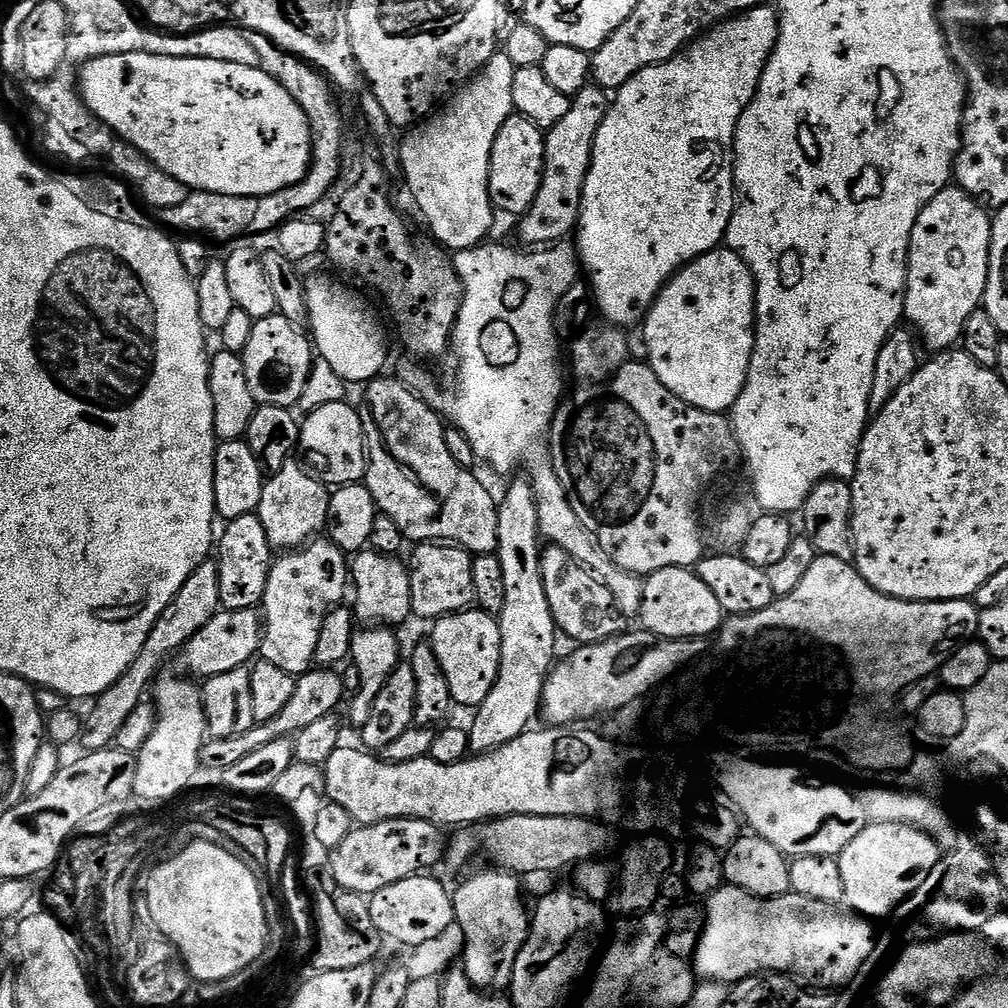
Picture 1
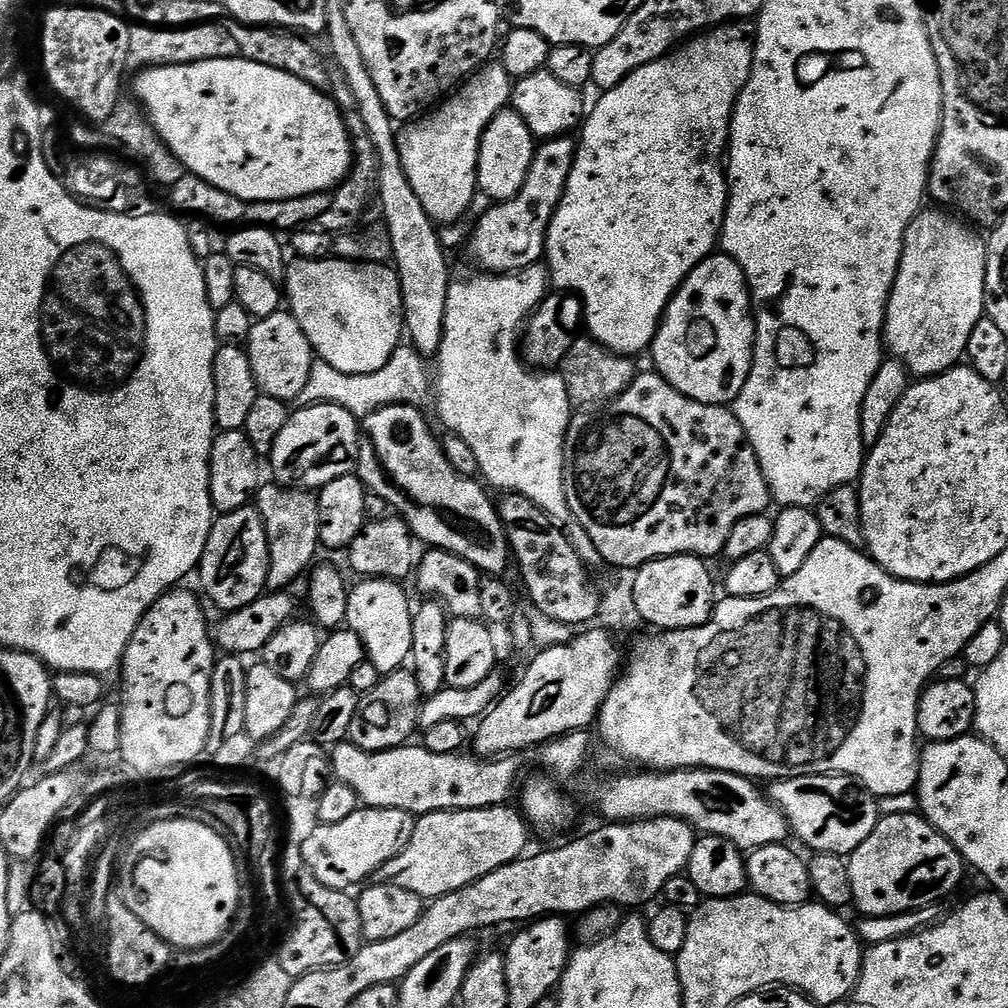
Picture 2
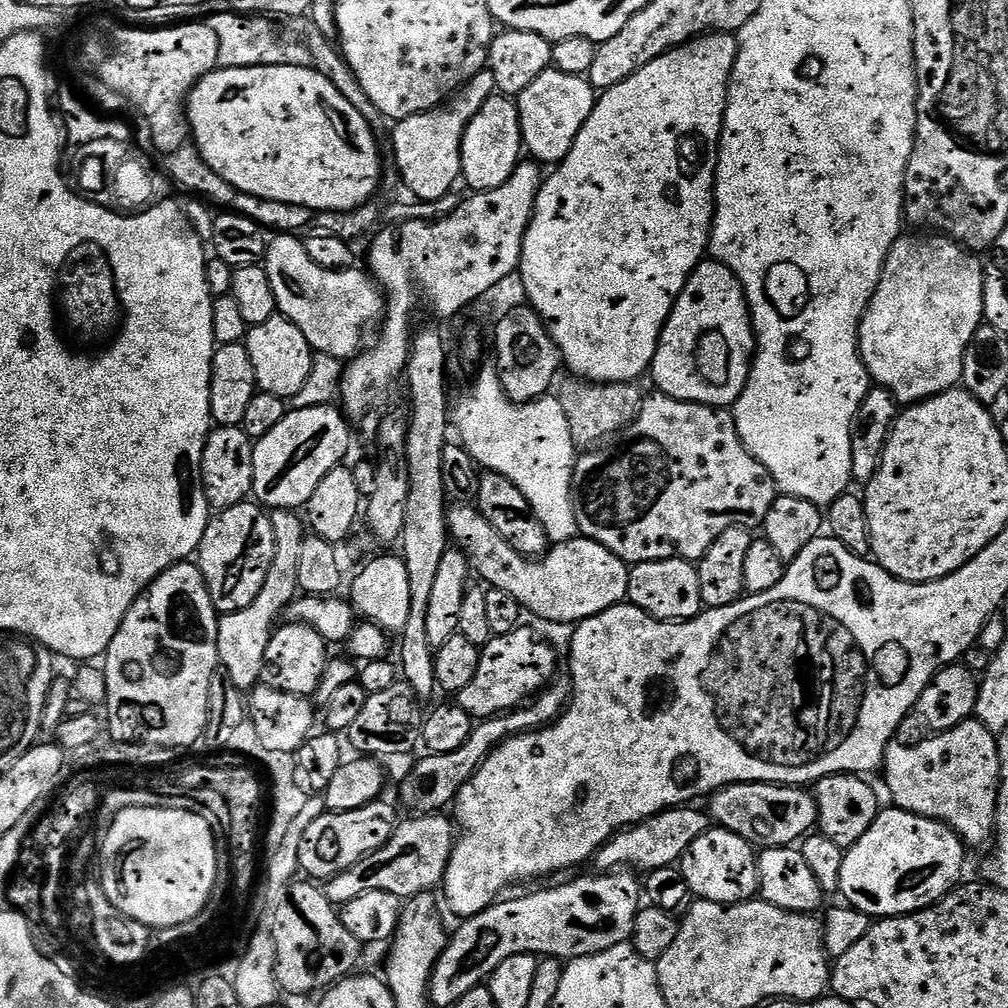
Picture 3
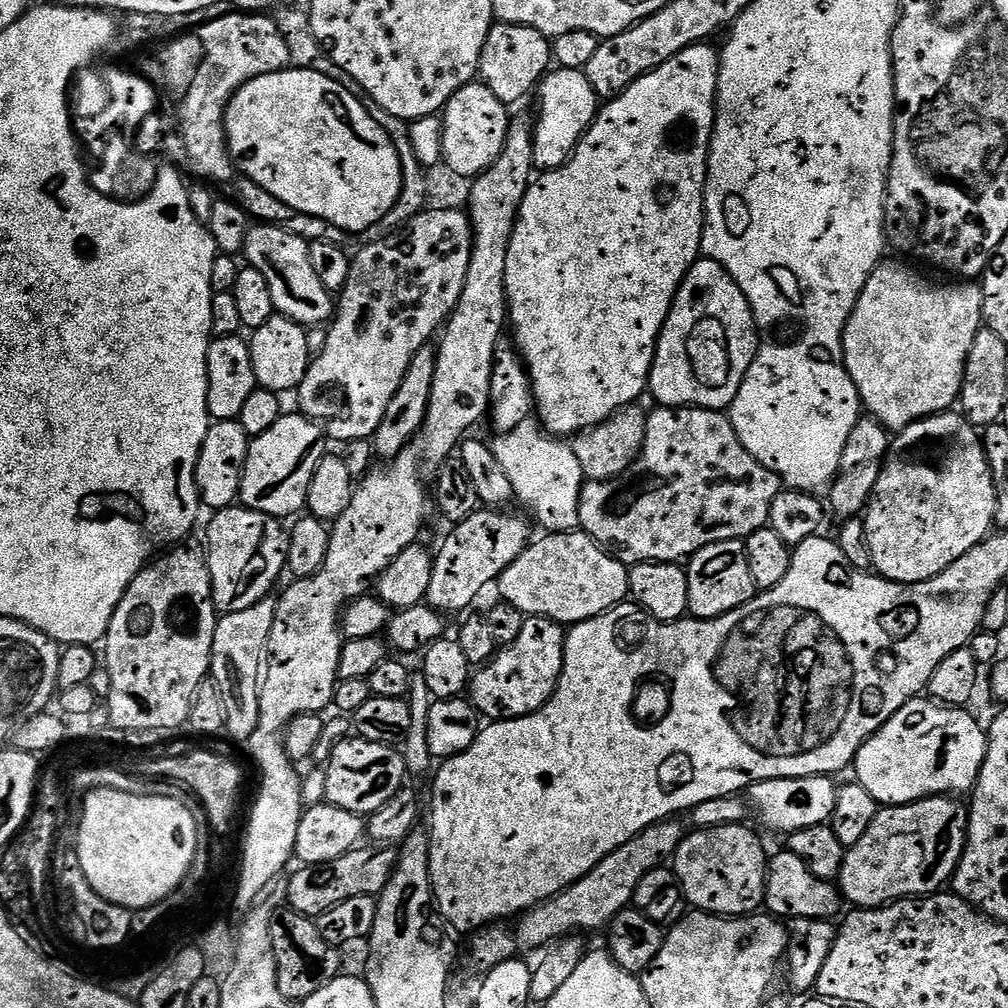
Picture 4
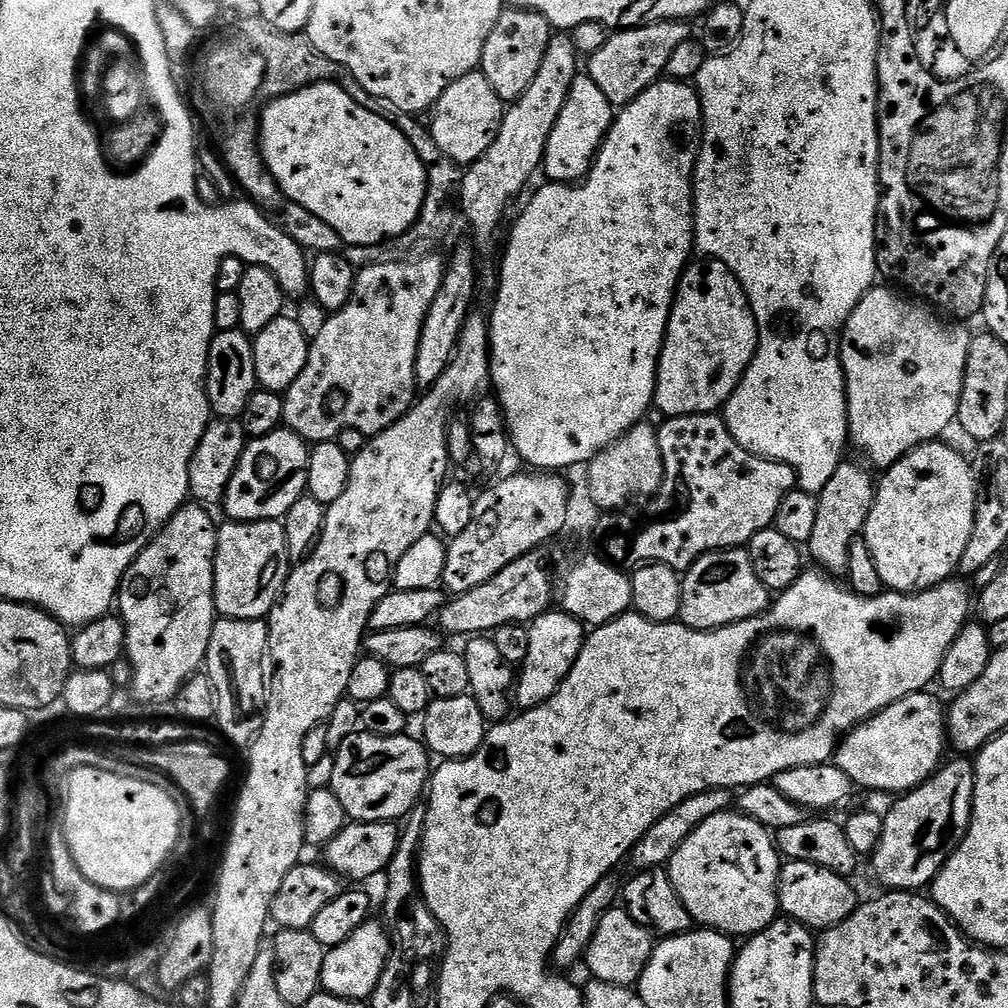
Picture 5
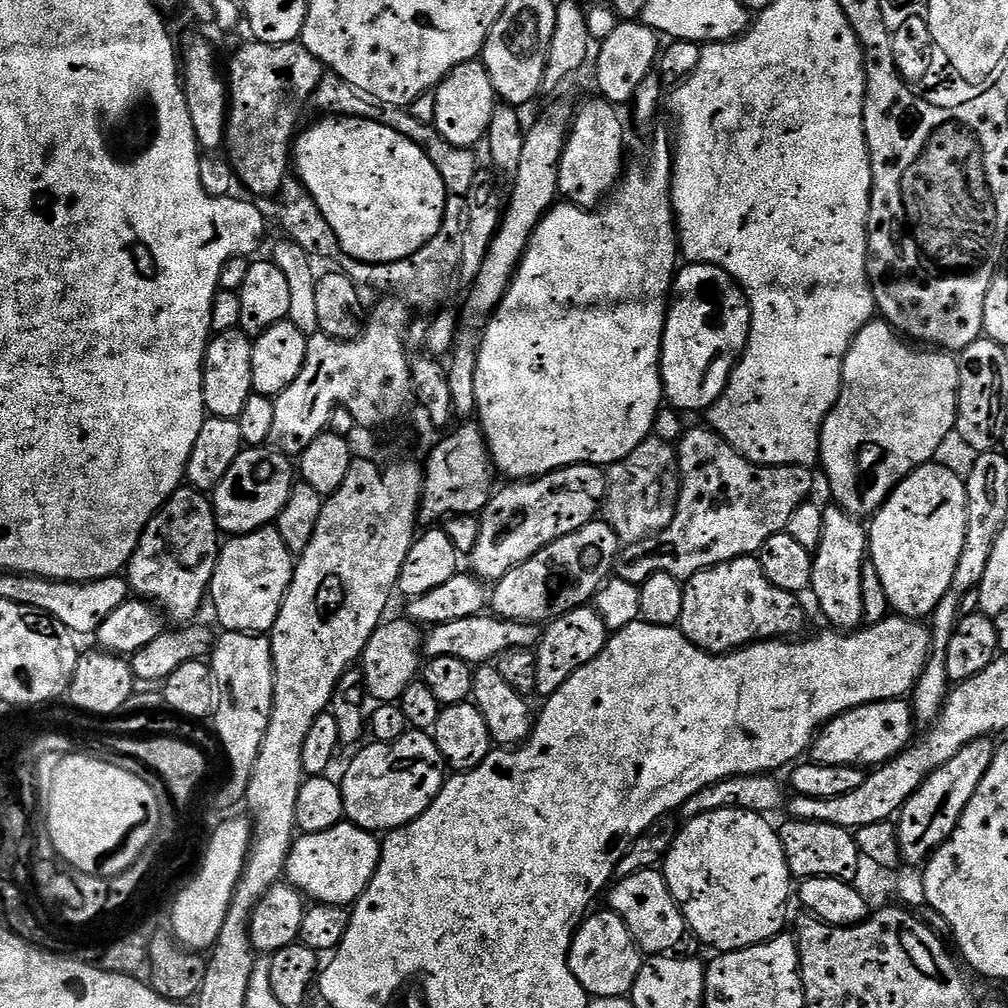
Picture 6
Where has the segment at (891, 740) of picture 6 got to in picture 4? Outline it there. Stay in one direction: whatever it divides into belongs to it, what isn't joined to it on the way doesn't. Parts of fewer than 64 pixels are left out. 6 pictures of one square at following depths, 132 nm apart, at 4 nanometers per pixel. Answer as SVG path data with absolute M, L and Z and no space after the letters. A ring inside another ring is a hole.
M931 698L906 702L858 750L855 779L880 806L913 804L928 796L971 793L986 762L988 734L967 707L945 706Z

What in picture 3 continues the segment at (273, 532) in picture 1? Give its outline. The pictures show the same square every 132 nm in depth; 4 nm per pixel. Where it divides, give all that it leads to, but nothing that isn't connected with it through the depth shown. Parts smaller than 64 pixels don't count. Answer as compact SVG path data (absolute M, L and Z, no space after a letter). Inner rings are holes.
M276 510L271 513L274 526L274 562L266 574L266 582L262 582L262 590L258 590L258 598L237 612L226 612L220 616L218 626L218 654L220 668L241 692L248 694L261 683L260 675L264 669L266 646L270 642L274 629L281 619L282 613L300 592L298 582L298 565L302 551L302 542L306 535L306 524L300 520L295 511Z

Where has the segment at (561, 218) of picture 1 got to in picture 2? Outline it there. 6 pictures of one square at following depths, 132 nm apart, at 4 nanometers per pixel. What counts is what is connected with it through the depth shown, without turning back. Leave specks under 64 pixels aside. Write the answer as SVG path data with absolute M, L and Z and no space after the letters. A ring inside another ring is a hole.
M558 136L543 141L537 147L526 182L514 198L491 205L492 209L476 224L476 233L468 244L468 252L477 269L488 274L520 272L545 259L544 247L550 222L558 210L570 170L574 166L577 141L568 136Z

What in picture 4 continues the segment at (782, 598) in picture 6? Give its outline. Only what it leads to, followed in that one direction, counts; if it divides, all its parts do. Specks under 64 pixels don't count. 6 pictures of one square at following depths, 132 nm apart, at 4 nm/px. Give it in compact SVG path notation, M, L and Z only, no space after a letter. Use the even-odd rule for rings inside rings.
M723 540L698 550L687 561L688 612L698 620L713 620L730 610L738 610L749 604L758 589L754 574L750 574L750 562L744 540Z

